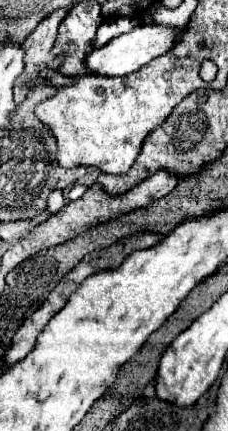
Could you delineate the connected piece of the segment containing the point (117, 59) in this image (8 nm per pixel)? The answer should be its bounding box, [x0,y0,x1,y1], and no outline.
[85,23,185,77]

